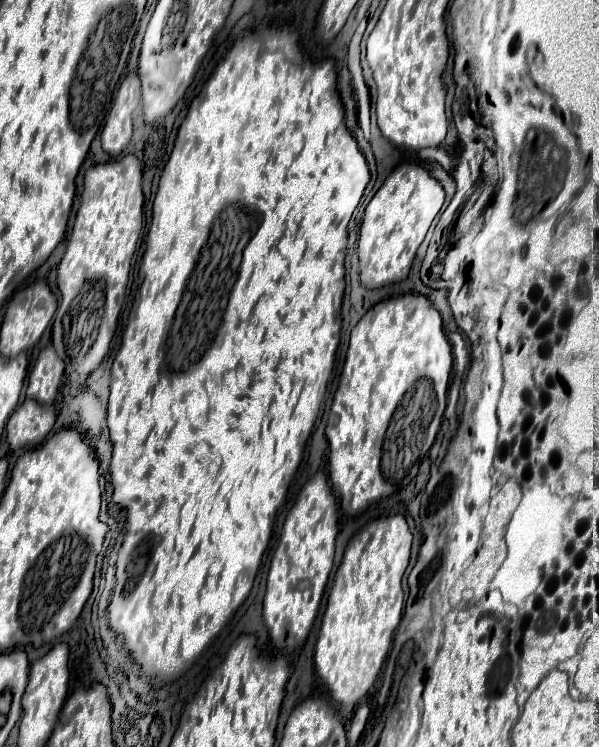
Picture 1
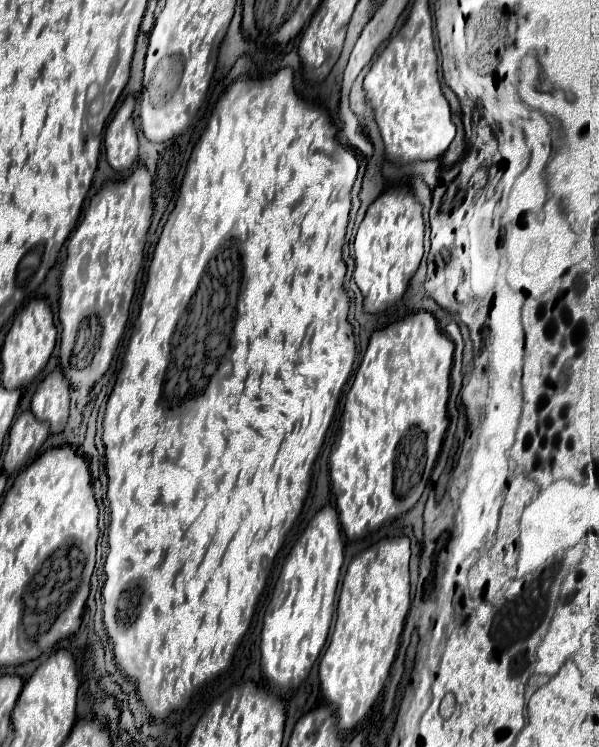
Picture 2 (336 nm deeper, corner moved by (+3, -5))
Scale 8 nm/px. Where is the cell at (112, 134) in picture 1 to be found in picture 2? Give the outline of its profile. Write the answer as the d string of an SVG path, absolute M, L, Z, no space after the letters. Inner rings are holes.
M127 97L105 129L104 145L107 149L107 161L115 171L131 169L133 163L137 161L139 141L137 131L133 127L133 109L135 99Z

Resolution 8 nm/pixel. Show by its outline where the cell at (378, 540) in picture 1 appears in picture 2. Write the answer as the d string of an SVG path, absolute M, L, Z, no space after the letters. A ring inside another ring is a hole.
M407 537L382 539L355 556L347 568L335 631L319 663L321 693L337 707L341 729L353 729L367 715L389 677L411 603L409 557Z

